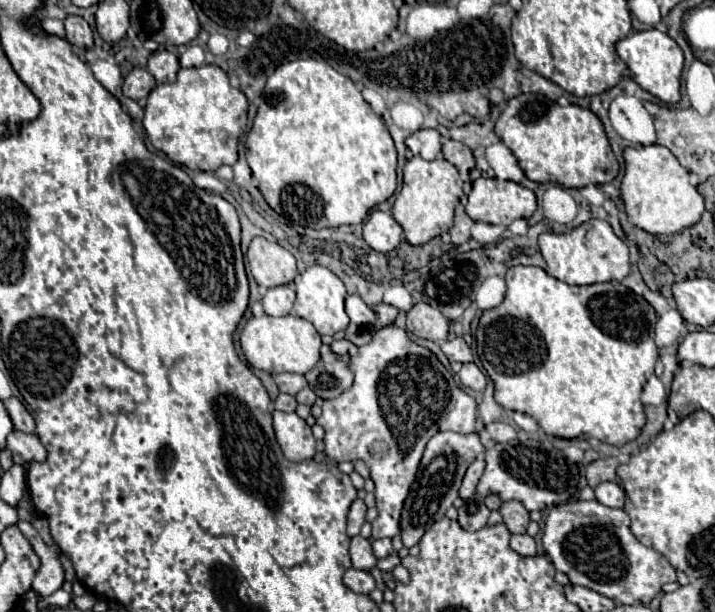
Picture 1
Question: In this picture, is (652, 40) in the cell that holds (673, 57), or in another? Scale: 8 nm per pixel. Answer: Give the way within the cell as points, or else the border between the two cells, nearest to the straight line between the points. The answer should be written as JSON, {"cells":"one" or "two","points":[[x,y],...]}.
{"cells":"one","points":[[654,54]]}

